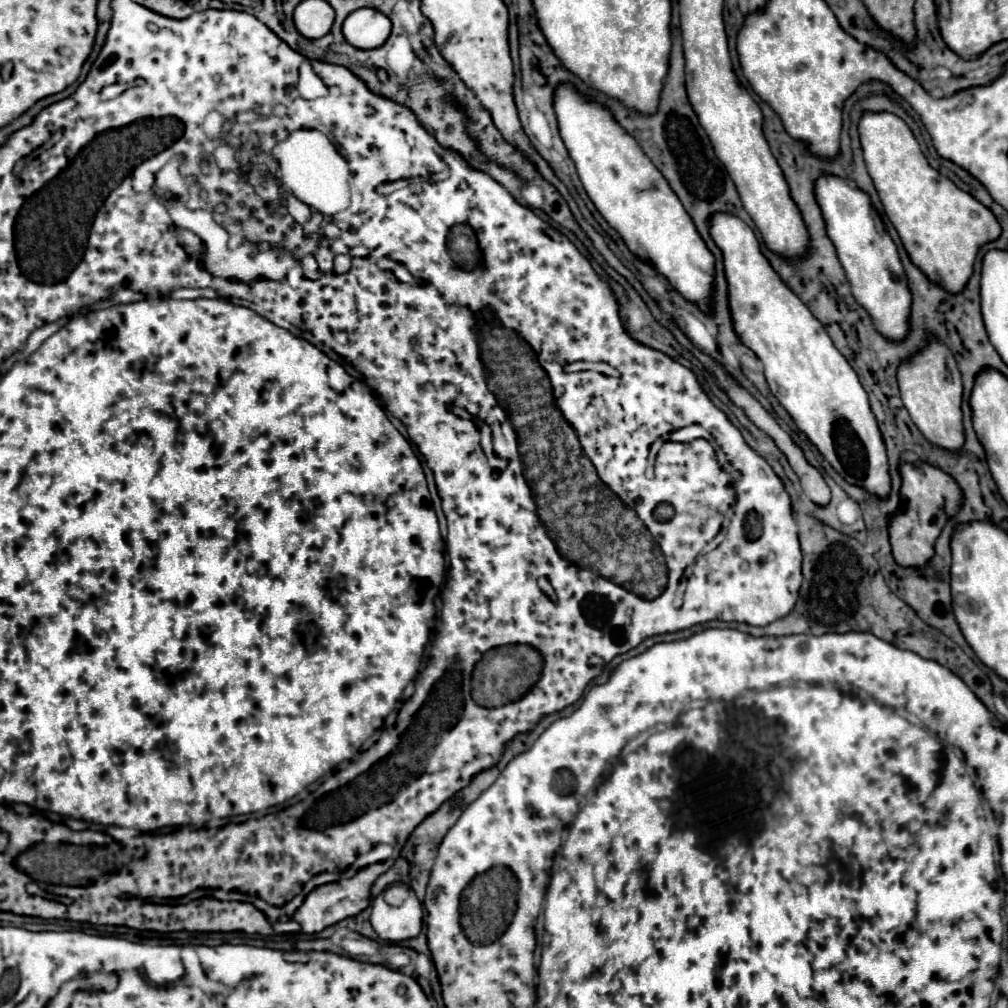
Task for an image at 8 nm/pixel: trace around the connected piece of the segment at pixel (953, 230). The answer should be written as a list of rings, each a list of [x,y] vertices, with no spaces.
[[[864,111],[858,133],[866,169],[912,263],[932,283],[950,293],[962,291],[972,275],[978,249],[1000,235],[994,213],[930,167],[912,129],[898,115],[888,111]]]

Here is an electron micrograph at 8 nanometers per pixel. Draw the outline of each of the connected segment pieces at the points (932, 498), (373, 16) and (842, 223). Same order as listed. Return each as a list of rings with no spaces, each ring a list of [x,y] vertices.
[[[900,461],[898,471],[902,477],[902,503],[900,509],[888,517],[892,555],[902,567],[922,567],[934,555],[934,541],[938,539],[944,523],[958,511],[962,493],[950,475],[926,461]]]
[[[362,7],[346,17],[342,33],[352,47],[376,49],[384,45],[384,41],[390,37],[390,27],[392,25],[386,15],[382,15],[376,9]]]
[[[824,175],[816,181],[816,201],[824,213],[828,237],[846,271],[852,295],[870,313],[874,325],[884,337],[902,339],[908,331],[912,297],[896,245],[876,215],[870,197],[860,187],[852,187],[844,177]]]

